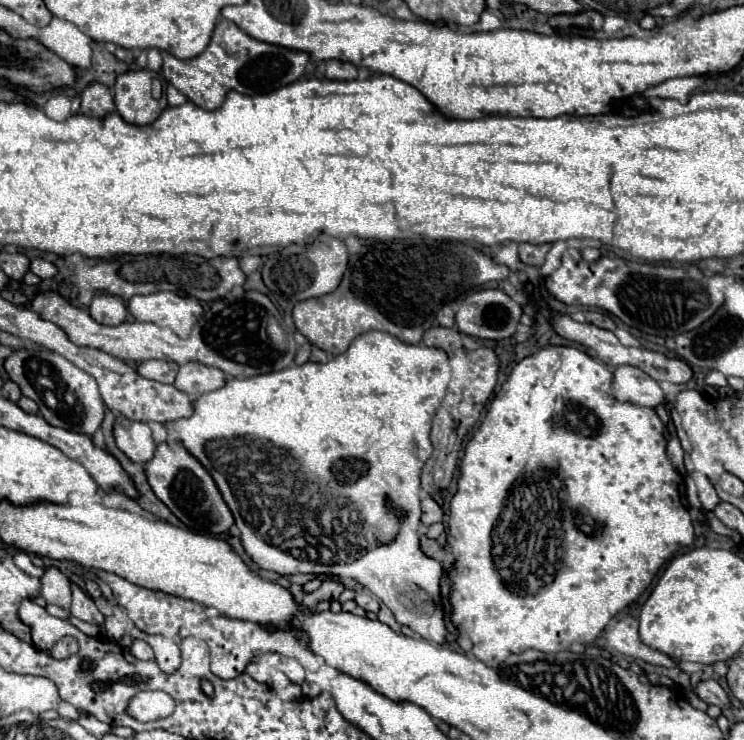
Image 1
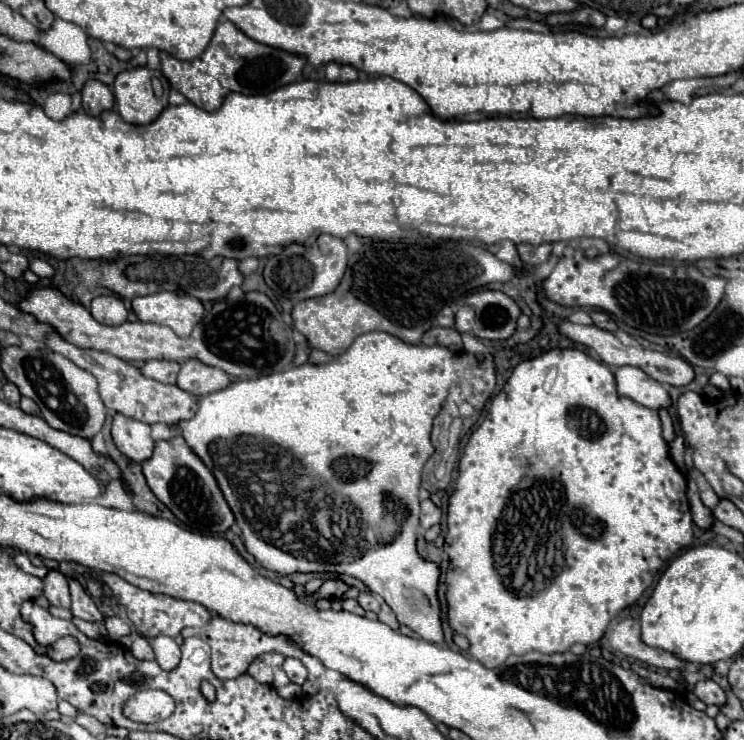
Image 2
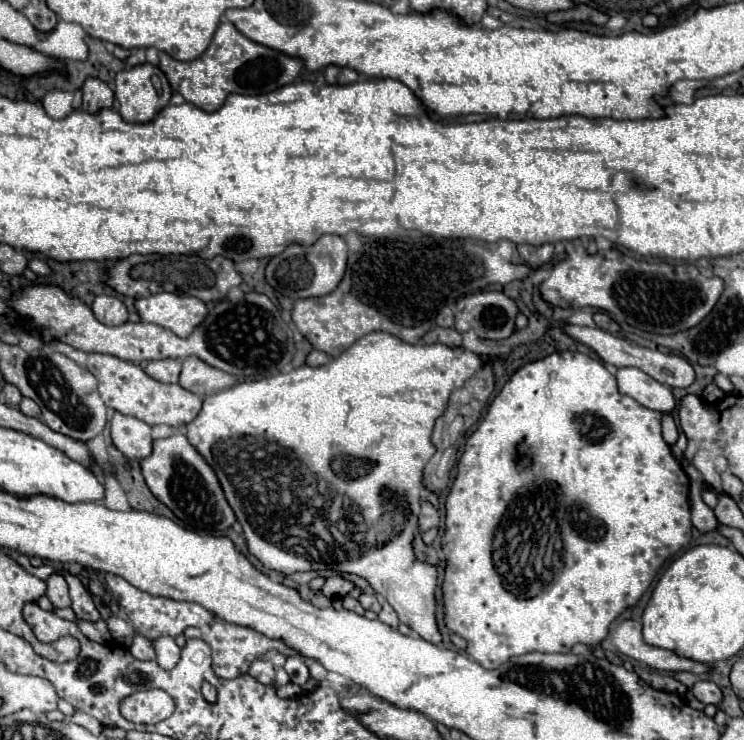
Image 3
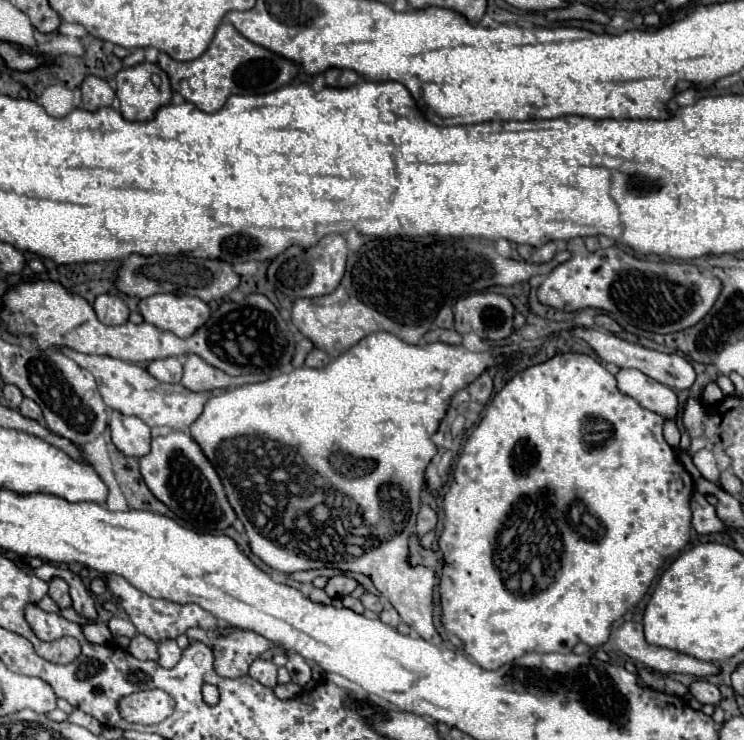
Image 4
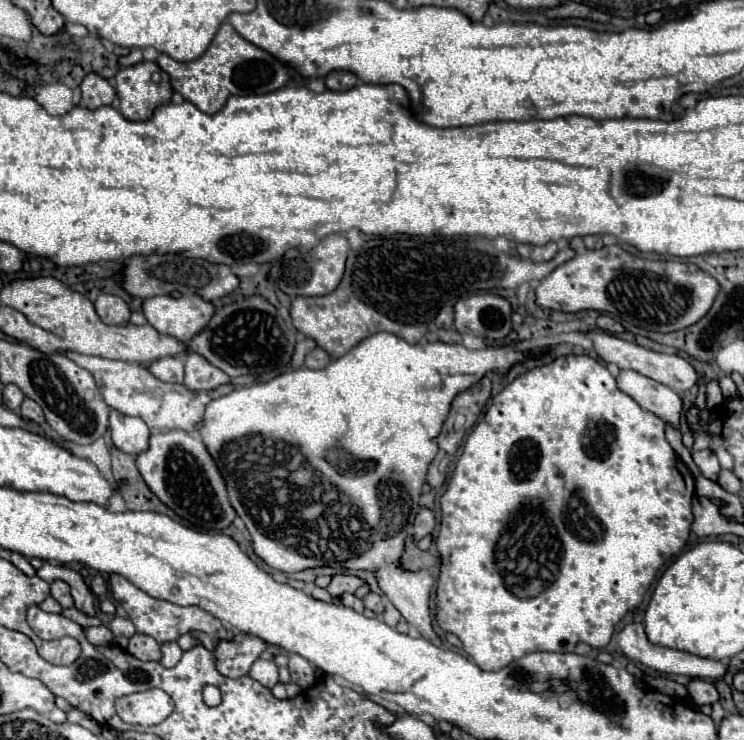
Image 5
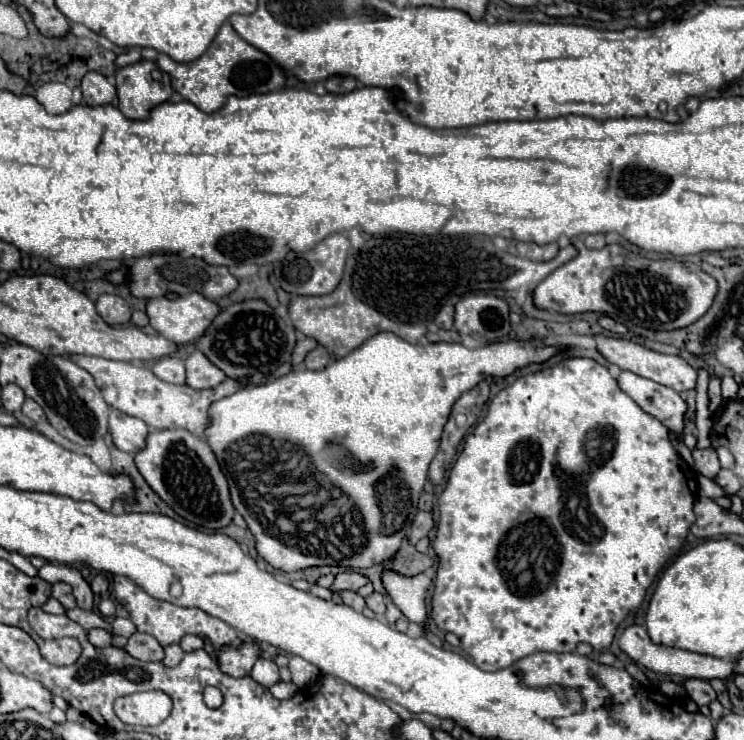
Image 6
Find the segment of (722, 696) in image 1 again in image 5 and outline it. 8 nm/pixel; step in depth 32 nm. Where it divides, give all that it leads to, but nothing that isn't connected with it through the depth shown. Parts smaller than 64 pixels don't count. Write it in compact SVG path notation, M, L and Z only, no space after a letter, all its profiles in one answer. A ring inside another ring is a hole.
M692 680L690 684L688 684L688 694L690 694L690 698L696 702L696 704L714 704L714 702L718 702L718 690L716 690L716 686L714 684L710 684L710 682L706 682L706 680Z

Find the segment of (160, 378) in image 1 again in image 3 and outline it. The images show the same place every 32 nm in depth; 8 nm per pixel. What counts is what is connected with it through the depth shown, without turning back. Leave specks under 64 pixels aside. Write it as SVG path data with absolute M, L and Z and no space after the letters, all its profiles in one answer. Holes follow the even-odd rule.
M152 360L144 366L144 372L148 376L152 376L154 380L158 382L178 382L178 376L180 376L180 360Z

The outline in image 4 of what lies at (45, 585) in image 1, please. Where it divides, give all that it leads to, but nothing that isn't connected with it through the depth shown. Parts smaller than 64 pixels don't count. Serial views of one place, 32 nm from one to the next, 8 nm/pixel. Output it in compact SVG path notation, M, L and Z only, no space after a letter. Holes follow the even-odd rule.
M52 578L48 582L48 596L58 604L58 608L68 608L72 604L70 600L70 594L68 594L68 584L60 578Z

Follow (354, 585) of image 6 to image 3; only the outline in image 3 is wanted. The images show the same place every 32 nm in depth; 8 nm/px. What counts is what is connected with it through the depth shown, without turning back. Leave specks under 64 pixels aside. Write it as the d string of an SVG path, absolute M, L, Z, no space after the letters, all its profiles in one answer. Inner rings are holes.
M334 576L334 578L328 578L328 580L326 580L322 592L324 592L326 596L340 596L340 598L344 598L350 588L354 588L352 582L344 580L342 576ZM344 588L346 588L346 590L344 590Z

